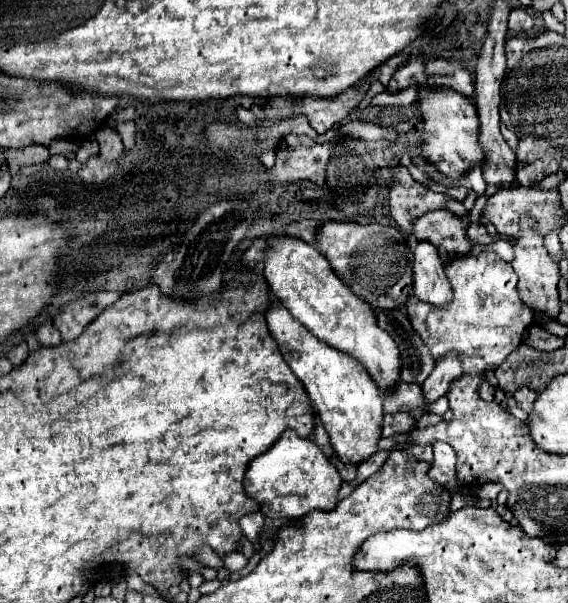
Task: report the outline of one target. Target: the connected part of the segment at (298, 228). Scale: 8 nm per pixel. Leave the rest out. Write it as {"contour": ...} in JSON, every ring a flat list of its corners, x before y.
{"contour":[[309,219,293,222,288,225,286,234,291,237,304,238,303,241,313,243,317,228,322,224,322,221]]}

